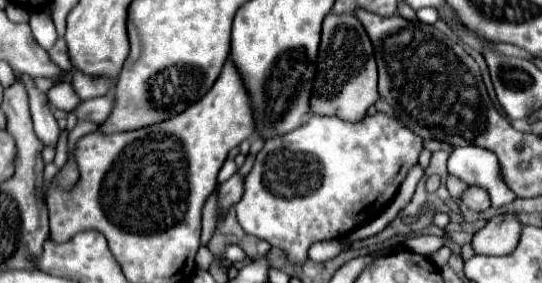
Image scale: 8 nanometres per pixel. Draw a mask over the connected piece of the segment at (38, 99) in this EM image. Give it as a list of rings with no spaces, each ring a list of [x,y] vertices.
[[[16,75],[28,89],[28,95],[30,95],[30,113],[32,113],[32,121],[34,121],[34,131],[36,135],[40,137],[42,145],[44,147],[56,147],[58,139],[60,139],[60,133],[62,129],[58,127],[56,119],[52,117],[50,109],[48,109],[48,101],[46,101],[46,95],[44,93],[38,93],[34,89],[34,83],[30,77],[26,75]]]

